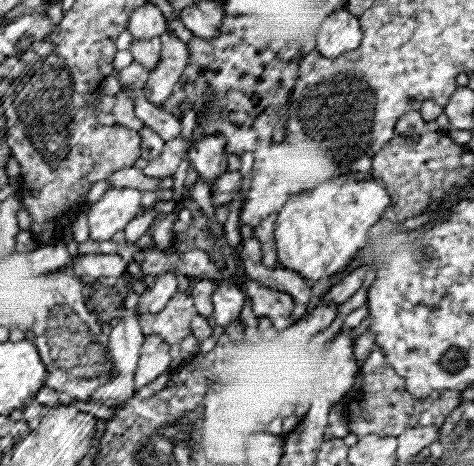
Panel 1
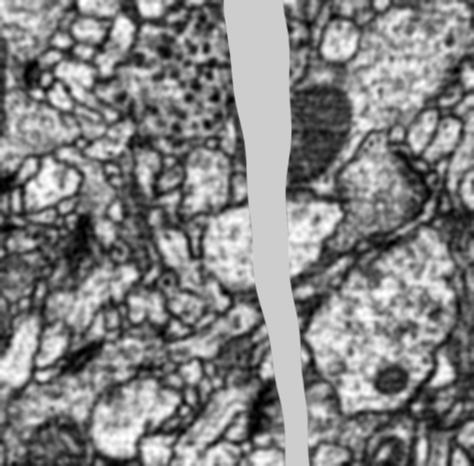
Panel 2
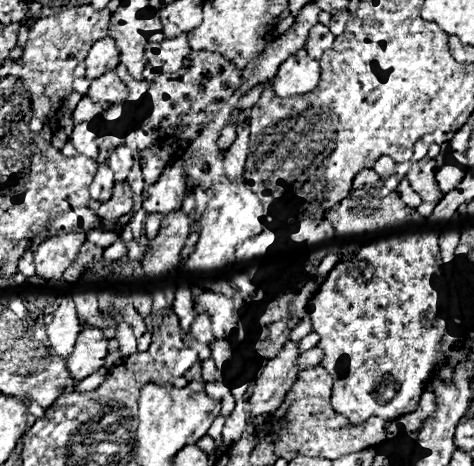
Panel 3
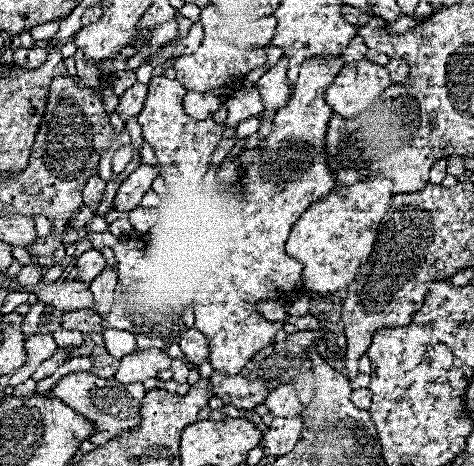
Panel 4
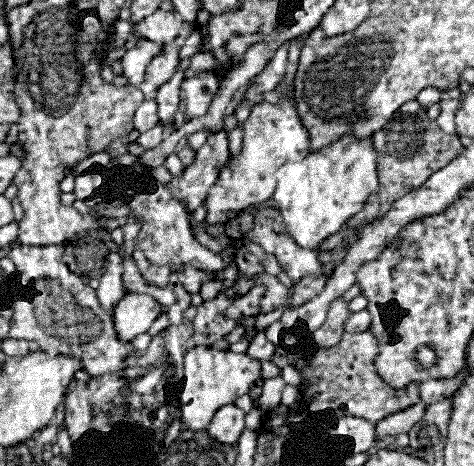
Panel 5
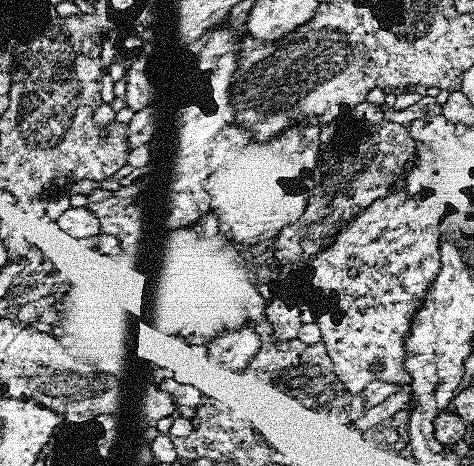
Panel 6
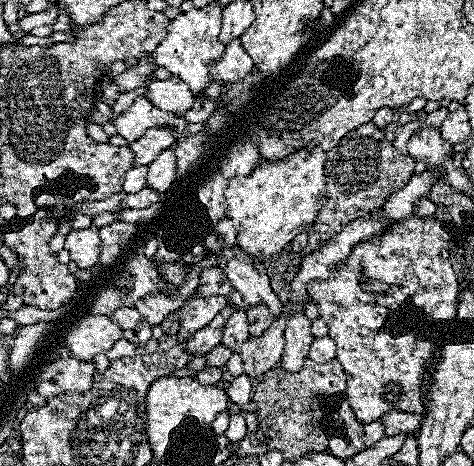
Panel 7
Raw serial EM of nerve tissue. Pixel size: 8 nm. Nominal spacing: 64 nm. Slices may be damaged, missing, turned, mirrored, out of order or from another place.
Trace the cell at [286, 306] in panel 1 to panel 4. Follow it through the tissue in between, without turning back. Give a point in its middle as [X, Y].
[282, 402]

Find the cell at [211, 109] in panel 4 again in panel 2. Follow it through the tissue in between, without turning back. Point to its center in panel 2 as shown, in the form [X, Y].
[91, 31]

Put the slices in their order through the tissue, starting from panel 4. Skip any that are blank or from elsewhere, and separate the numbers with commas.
4, 6, 7, 5, 3, 1, 2

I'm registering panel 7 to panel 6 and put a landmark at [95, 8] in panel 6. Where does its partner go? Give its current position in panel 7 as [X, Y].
[82, 41]

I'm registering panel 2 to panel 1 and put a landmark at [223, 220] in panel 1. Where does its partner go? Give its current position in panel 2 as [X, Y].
[153, 213]

